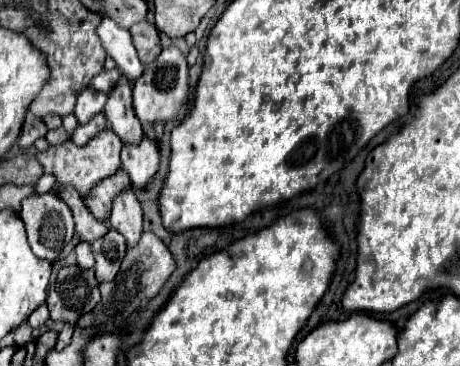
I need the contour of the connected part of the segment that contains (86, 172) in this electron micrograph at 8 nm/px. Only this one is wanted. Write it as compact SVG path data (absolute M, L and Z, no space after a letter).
M103 130L101 134L97 134L97 138L93 138L89 144L85 146L77 146L71 140L59 144L59 146L49 146L49 150L45 152L37 152L37 160L43 166L43 172L49 172L55 176L55 186L65 188L65 186L73 186L81 198L85 198L89 194L89 190L93 190L93 186L113 174L119 172L121 168L121 140L111 132L111 130Z

